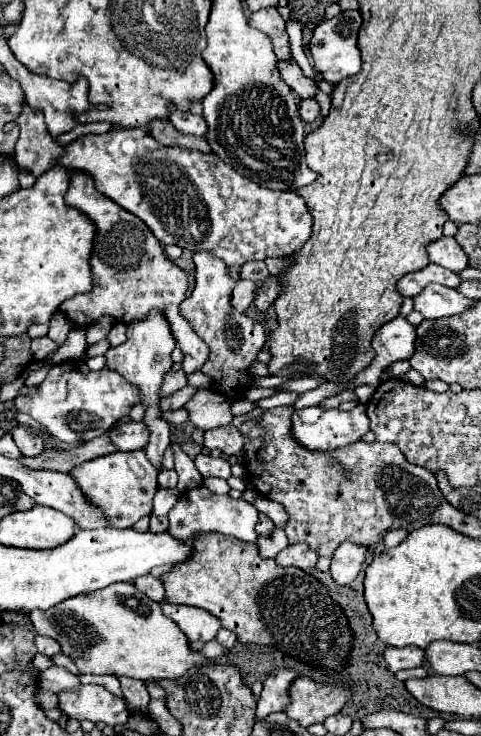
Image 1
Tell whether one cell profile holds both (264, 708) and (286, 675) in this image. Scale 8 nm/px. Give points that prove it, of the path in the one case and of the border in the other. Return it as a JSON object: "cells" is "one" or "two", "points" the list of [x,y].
{"cells":"one","points":[[272,691]]}

